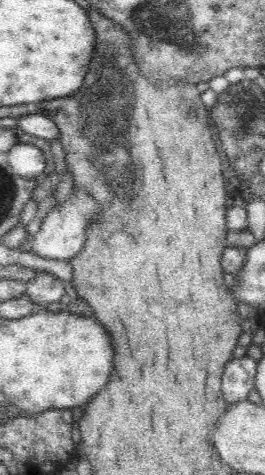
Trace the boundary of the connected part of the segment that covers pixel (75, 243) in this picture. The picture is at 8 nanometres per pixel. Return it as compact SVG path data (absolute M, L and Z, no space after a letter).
M85 190L83 192L71 192L65 204L53 208L37 232L35 240L31 243L30 253L43 259L68 260L78 256L86 242L87 224L100 220L98 203L88 196Z

